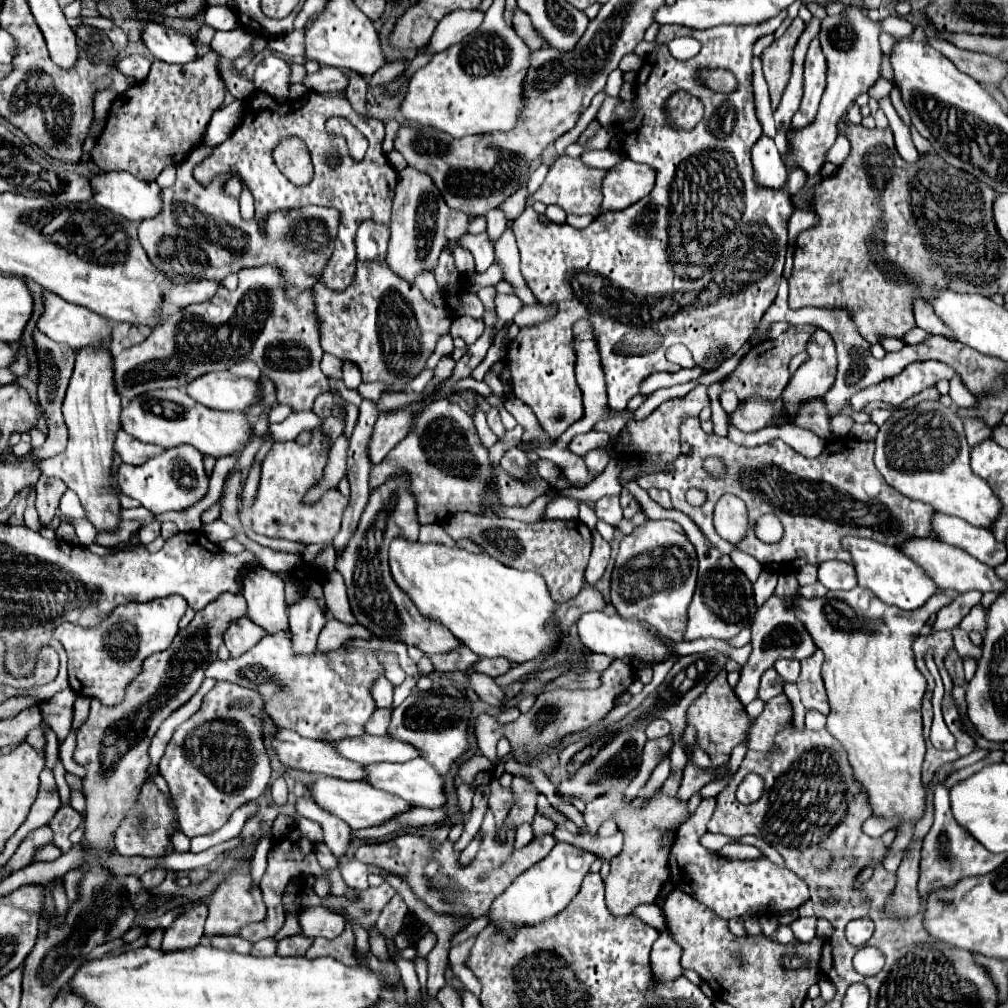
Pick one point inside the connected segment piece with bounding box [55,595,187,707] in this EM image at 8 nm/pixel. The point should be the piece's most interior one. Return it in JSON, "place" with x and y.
{"place":[103,660]}

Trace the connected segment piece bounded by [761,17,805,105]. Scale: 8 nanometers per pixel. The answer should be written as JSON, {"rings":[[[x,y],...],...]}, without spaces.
{"rings":[[[795,17],[791,27],[779,39],[775,39],[761,55],[765,81],[771,93],[771,105],[779,105],[781,95],[789,83],[791,65],[793,65],[793,47],[803,31],[805,31],[805,21],[801,17]]]}

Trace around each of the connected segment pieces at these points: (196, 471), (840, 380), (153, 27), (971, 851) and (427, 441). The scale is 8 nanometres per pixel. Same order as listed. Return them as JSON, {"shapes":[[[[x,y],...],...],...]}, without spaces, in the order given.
{"shapes":[[[[175,447],[165,449],[163,455],[149,459],[143,467],[121,465],[117,473],[117,483],[123,495],[137,499],[151,513],[165,511],[185,511],[197,501],[201,501],[209,491],[209,479],[203,469],[203,457],[195,447]]],[[[782,277],[779,282],[777,299],[767,309],[767,313],[763,315],[763,319],[757,325],[757,329],[755,329],[753,335],[759,335],[759,339],[761,339],[769,331],[769,327],[773,323],[777,323],[777,321],[787,321],[791,325],[815,325],[815,327],[821,327],[821,329],[825,329],[827,333],[833,335],[833,341],[835,341],[835,347],[837,347],[837,357],[839,357],[837,371],[843,371],[843,375],[837,375],[833,387],[825,395],[827,415],[831,415],[831,417],[839,415],[849,405],[849,399],[853,397],[853,393],[857,393],[861,389],[867,389],[871,385],[877,385],[883,379],[897,377],[897,375],[879,375],[879,371],[883,371],[883,367],[879,367],[879,359],[871,357],[871,353],[869,353],[869,341],[859,335],[859,331],[855,329],[855,323],[853,323],[853,319],[851,319],[851,315],[849,315],[847,309],[839,309],[837,307],[837,309],[799,309],[799,311],[793,311],[793,309],[789,309],[787,299],[788,282]]],[[[157,23],[145,25],[143,43],[153,57],[165,63],[189,63],[197,57],[197,45],[191,41],[191,37]]],[[[943,783],[935,785],[935,823],[931,831],[923,839],[923,851],[921,851],[921,877],[919,877],[919,895],[921,895],[921,905],[925,909],[925,899],[929,893],[937,889],[949,889],[955,883],[959,883],[965,877],[979,877],[995,871],[1007,855],[991,855],[985,847],[979,847],[971,835],[967,835],[951,815],[951,805],[949,805],[949,789]]],[[[433,399],[415,415],[407,437],[397,443],[379,465],[373,465],[369,487],[377,489],[389,479],[401,475],[409,475],[411,479],[409,491],[417,503],[419,525],[427,525],[441,523],[443,517],[455,515],[457,511],[477,513],[481,493],[487,491],[487,483],[493,477],[493,467],[487,449],[477,437],[473,419],[447,399]]]]}

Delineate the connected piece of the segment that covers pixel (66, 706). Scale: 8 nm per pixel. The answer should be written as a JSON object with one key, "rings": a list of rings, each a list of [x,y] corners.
{"rings":[[[67,687],[61,693],[53,695],[41,705],[41,715],[43,719],[51,725],[51,729],[57,733],[59,739],[65,739],[69,729],[71,729],[71,719],[73,719],[73,703],[77,695]]]}

